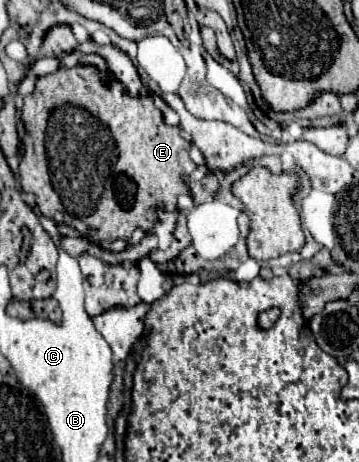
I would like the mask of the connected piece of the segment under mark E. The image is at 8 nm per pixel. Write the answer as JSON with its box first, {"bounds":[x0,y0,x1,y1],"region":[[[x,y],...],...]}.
{"bounds":[20,65,196,243],"region":[[[60,65],[56,73],[40,77],[34,93],[24,99],[22,121],[28,133],[26,137],[28,141],[22,141],[24,153],[20,157],[22,191],[34,193],[36,205],[40,207],[42,215],[48,219],[54,219],[58,225],[70,225],[82,235],[100,233],[100,243],[116,241],[116,239],[128,241],[134,229],[142,229],[146,233],[154,229],[158,217],[150,221],[148,219],[150,209],[154,215],[158,209],[176,211],[178,195],[188,193],[188,187],[184,185],[182,177],[190,175],[196,169],[196,163],[190,159],[190,141],[180,137],[178,127],[170,127],[162,121],[162,111],[156,109],[152,97],[130,97],[124,91],[124,85],[116,81],[112,73],[108,79],[108,73],[100,73],[98,69],[92,69],[92,67],[78,65],[78,67],[66,69]]]}

